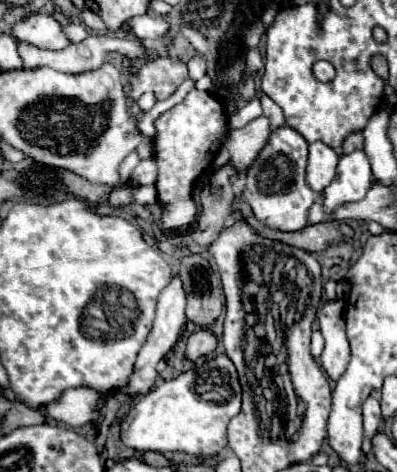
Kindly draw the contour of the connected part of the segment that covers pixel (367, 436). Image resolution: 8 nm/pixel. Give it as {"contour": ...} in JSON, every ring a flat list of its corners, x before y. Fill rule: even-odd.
{"contour":[[368,397,364,403,363,429,364,439,362,442,362,451,366,454,371,451,371,438,380,425,380,403,374,397]]}

